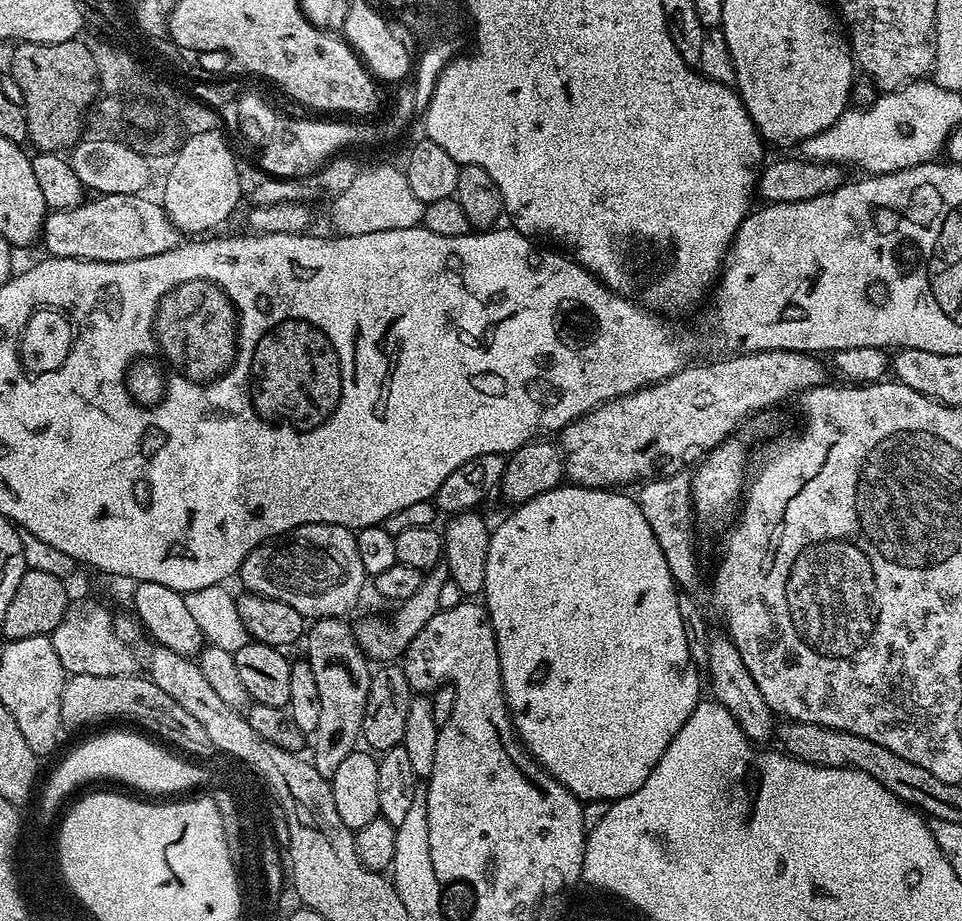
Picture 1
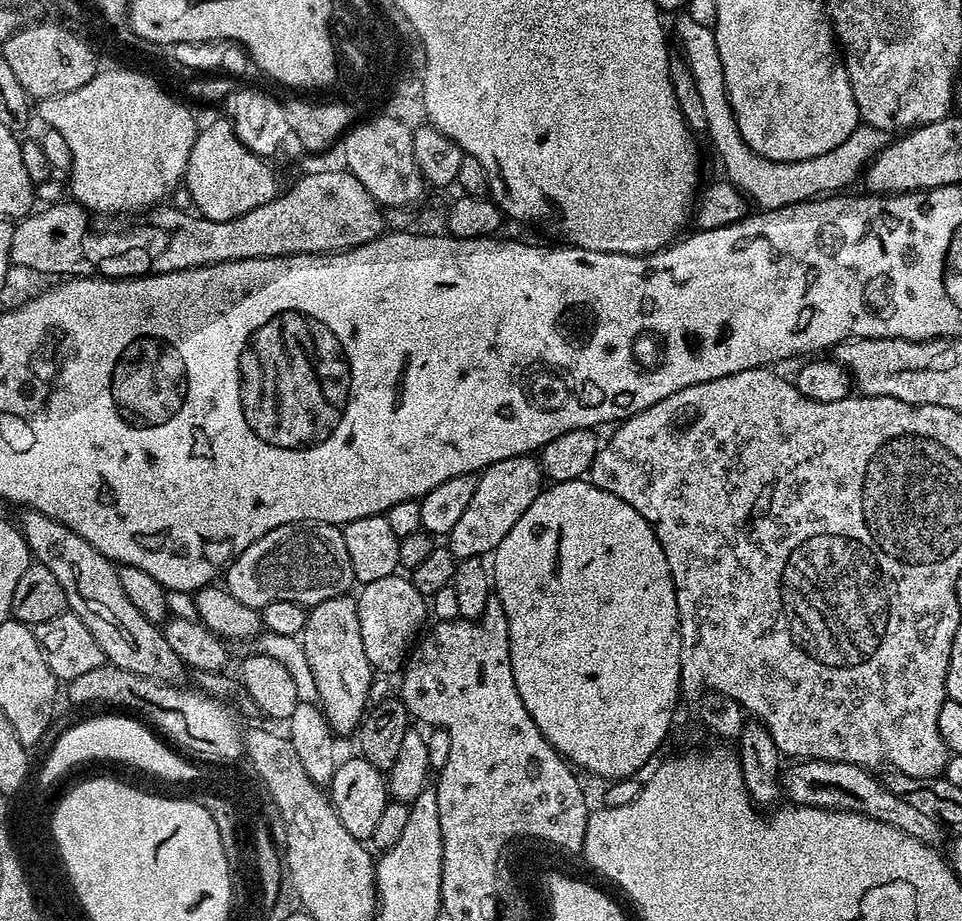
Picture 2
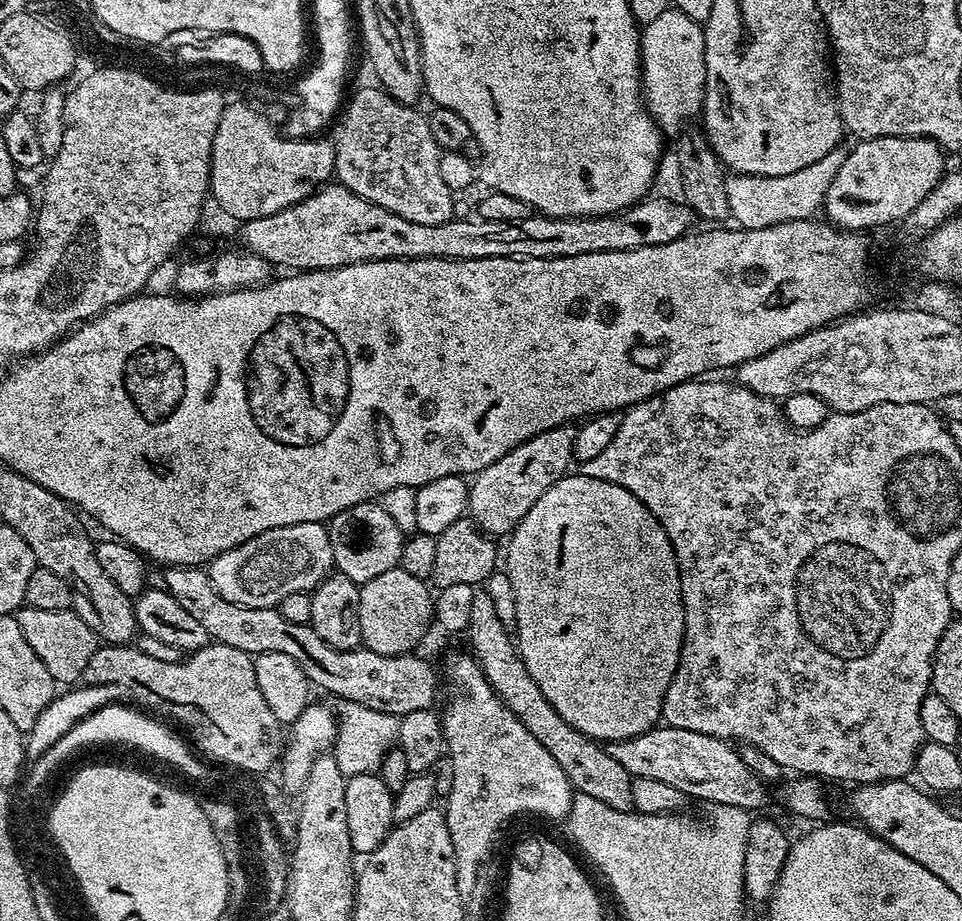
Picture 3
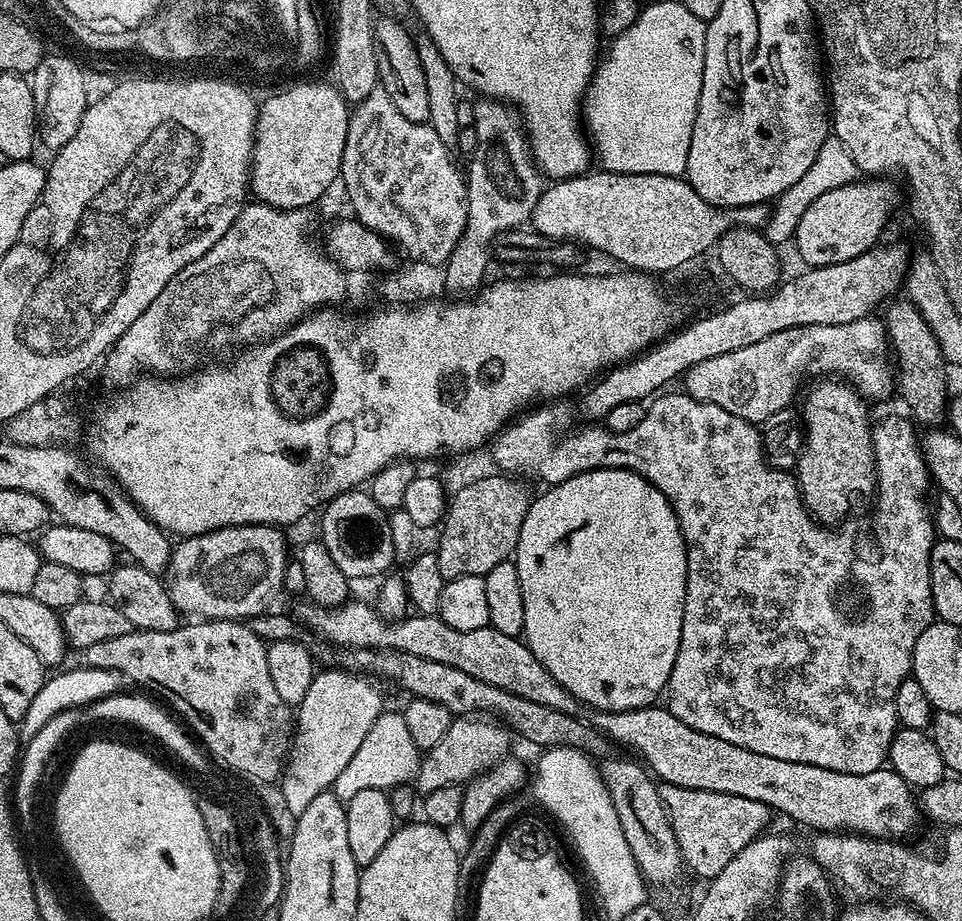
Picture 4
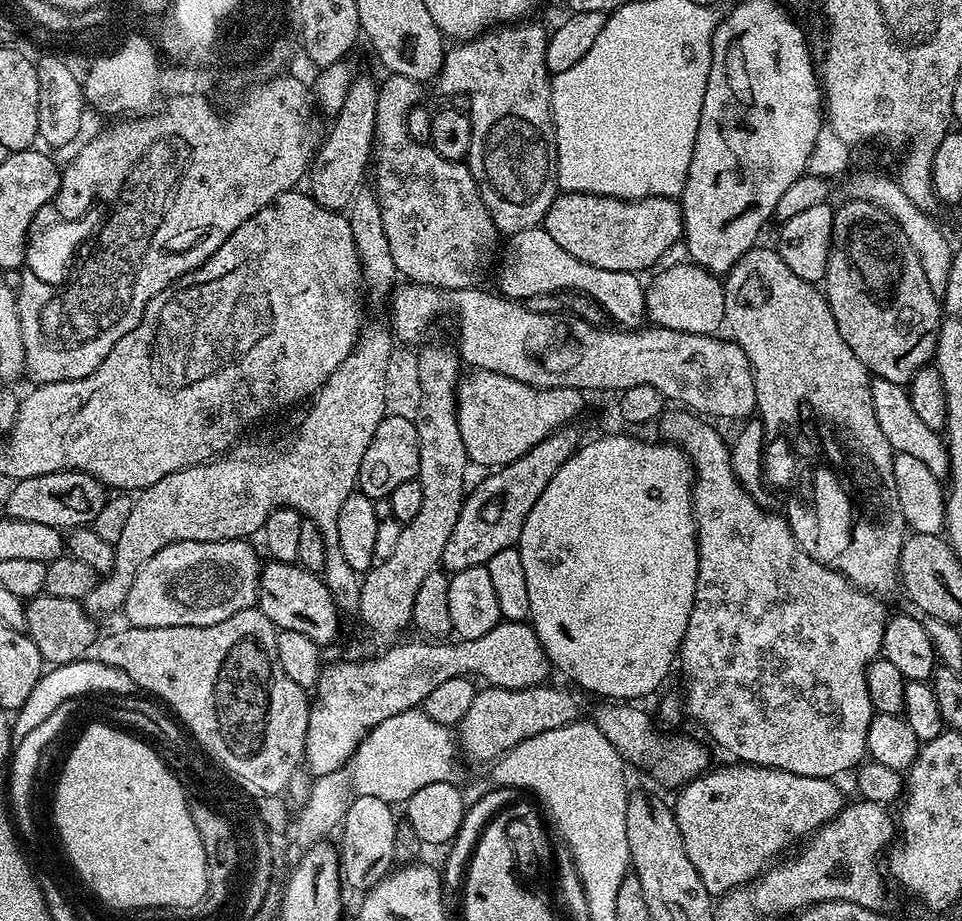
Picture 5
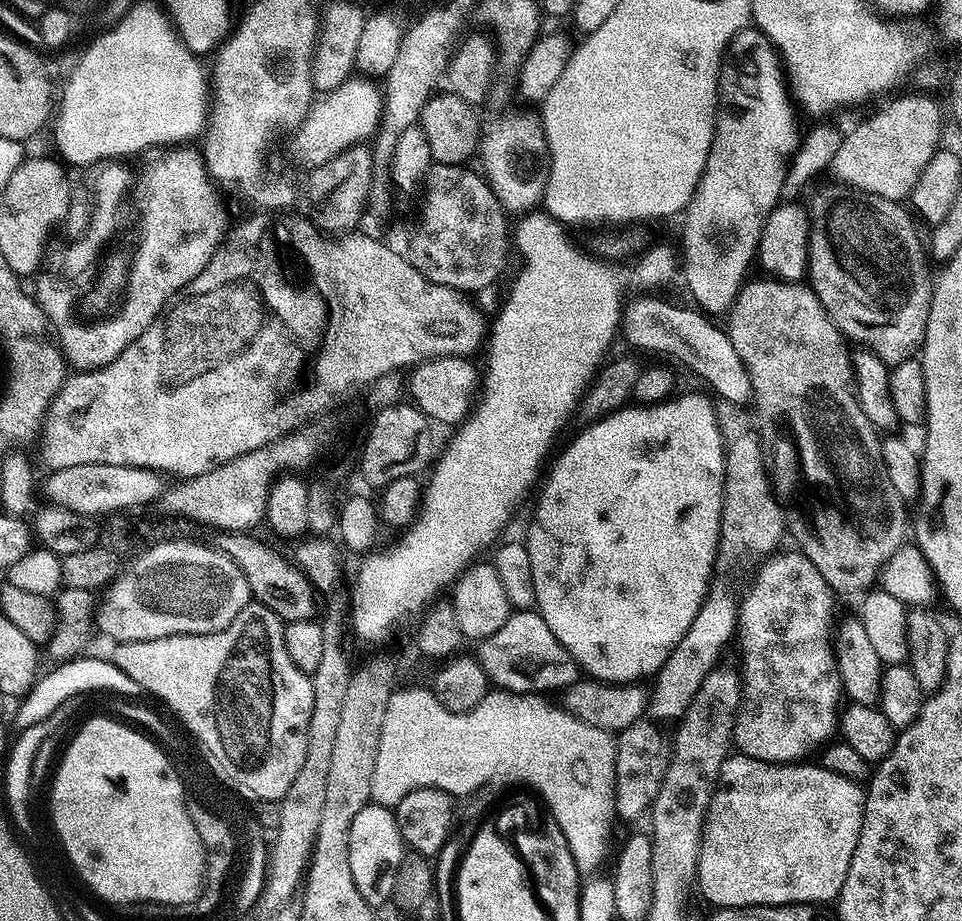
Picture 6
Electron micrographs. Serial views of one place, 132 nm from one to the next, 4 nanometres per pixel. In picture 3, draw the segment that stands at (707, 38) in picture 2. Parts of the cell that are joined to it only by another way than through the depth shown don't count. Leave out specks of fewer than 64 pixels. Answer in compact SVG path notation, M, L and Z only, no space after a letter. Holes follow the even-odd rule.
M669 6L654 22L643 25L640 37L642 91L648 113L665 137L672 138L685 127L687 116L701 111L704 102L704 30L686 18L675 6ZM838 146L826 154L826 158L818 158L810 166L802 170L794 170L794 174L785 176L751 177L752 188L733 187L730 192L732 202L731 219L739 227L762 230L766 226L778 226L791 220L807 220L815 217L823 209L824 199L830 190L830 182L834 182L834 174L842 166L846 152Z

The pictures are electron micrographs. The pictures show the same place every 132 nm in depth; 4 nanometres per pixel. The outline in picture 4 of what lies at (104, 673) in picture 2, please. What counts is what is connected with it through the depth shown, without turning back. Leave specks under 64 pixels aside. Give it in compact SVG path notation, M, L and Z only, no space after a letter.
M239 620L188 623L192 624L181 623L173 632L135 630L118 638L103 639L83 649L83 663L98 670L120 671L125 681L132 683L133 680L140 687L137 689L157 692L152 694L159 697L185 725L188 723L196 731L197 738L201 740L199 743L211 755L224 757L229 764L252 772L253 776L279 781L294 735L294 712L289 704L282 702L278 690L274 690L270 666L266 662L268 644L254 634L247 623Z

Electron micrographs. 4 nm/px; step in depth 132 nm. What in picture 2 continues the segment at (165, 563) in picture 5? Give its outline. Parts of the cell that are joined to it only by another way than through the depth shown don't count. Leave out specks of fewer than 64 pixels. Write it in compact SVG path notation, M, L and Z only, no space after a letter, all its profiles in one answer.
M283 524L278 530L270 530L258 542L246 546L242 554L233 560L226 569L226 587L228 593L238 602L257 610L264 608L270 602L294 602L305 606L313 606L335 596L343 596L354 584L350 553L346 551L346 538L343 531L335 524Z

